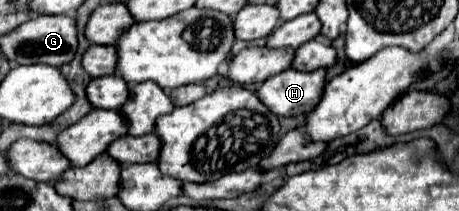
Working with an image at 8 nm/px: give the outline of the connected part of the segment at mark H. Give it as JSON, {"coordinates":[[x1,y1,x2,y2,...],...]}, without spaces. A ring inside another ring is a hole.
{"coordinates":[[289,68,277,76,271,76,257,94,261,102,279,116,309,114,323,96,325,76,325,68,313,72,297,72,295,68]]}

